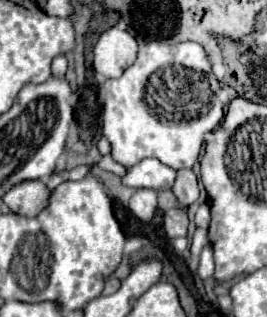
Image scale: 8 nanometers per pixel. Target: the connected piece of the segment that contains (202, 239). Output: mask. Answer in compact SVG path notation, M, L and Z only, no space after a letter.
M196 229L196 233L194 233L194 239L192 239L192 247L190 247L190 251L192 251L192 259L190 259L190 271L194 273L196 271L196 267L198 267L198 257L200 257L200 251L202 251L202 247L204 245L208 245L208 229Z

